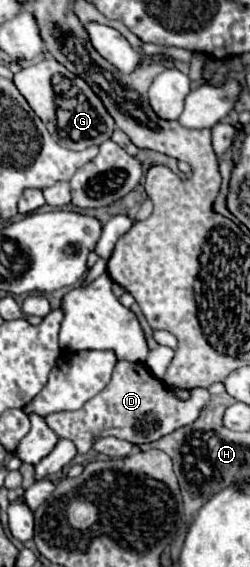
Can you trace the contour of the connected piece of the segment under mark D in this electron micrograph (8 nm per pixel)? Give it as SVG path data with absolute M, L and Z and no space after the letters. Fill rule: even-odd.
M120 360L114 366L112 380L100 392L100 396L94 396L80 410L54 412L50 416L44 416L44 422L56 432L58 438L66 438L74 442L78 454L86 454L92 448L94 440L112 434L116 434L116 438L126 440L134 446L160 440L162 436L192 424L200 416L208 400L210 400L210 392L202 388L194 388L188 400L180 400L166 384L162 384L156 376L152 376L146 364Z

